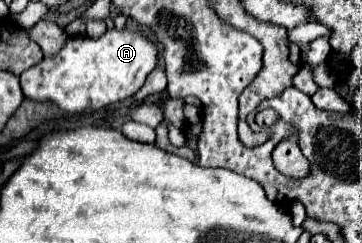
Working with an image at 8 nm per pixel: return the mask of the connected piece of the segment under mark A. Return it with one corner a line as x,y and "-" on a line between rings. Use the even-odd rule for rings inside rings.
112,29
100,39
70,37
54,57
42,59
38,65
20,75
22,93
38,103
52,103
70,115
98,111
110,103
132,97
156,67
156,45
136,31

